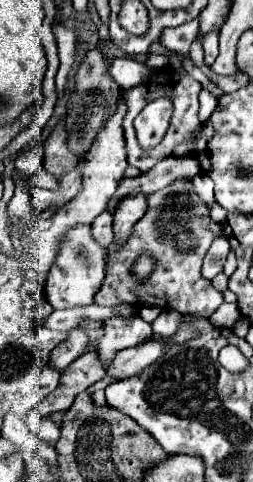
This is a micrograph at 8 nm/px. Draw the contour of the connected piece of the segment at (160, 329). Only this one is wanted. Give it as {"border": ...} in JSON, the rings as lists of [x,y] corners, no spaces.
{"border":[[[163,310],[155,320],[153,320],[153,334],[157,336],[171,336],[175,332],[175,326],[179,324],[179,312],[175,310]]]}

